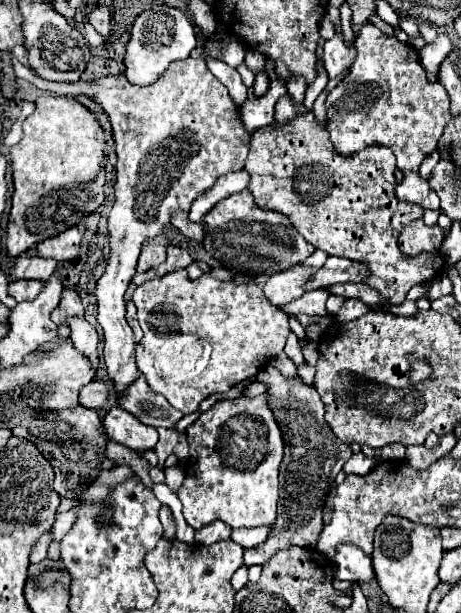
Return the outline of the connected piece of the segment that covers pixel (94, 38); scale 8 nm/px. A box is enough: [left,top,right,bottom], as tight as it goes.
[75,21,105,47]

